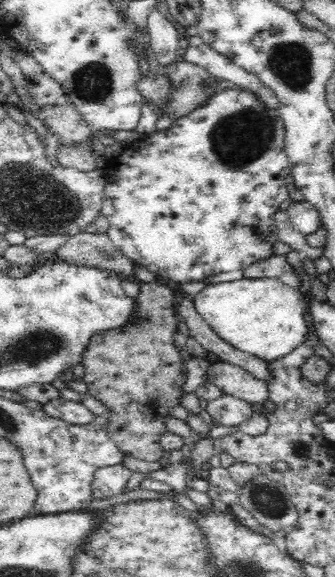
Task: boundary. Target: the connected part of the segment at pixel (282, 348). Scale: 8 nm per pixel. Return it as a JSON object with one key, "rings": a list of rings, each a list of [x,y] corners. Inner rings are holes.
{"rings":[[[245,278],[209,283],[193,296],[197,313],[224,339],[241,352],[265,361],[285,357],[303,345],[309,335],[301,292],[277,278]]]}

